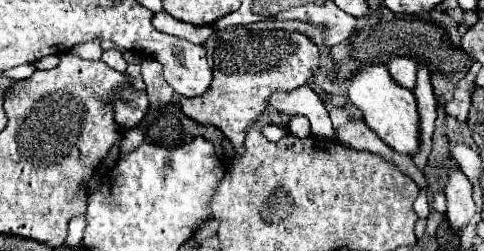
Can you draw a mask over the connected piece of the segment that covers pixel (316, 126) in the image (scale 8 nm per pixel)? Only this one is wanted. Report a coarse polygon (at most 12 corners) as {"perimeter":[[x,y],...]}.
{"perimeter":[[313,89],[275,92],[269,105],[309,117],[315,137],[333,139],[329,113]]}

